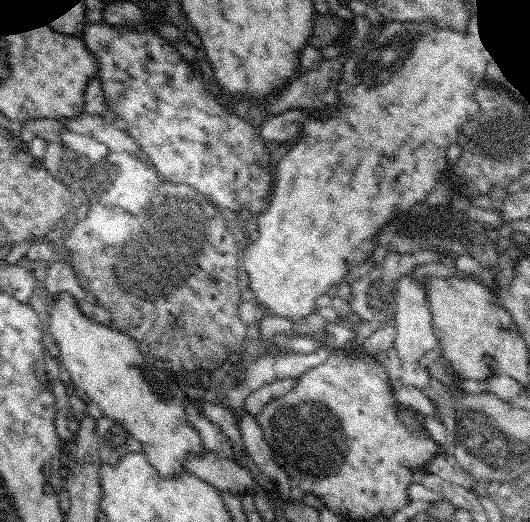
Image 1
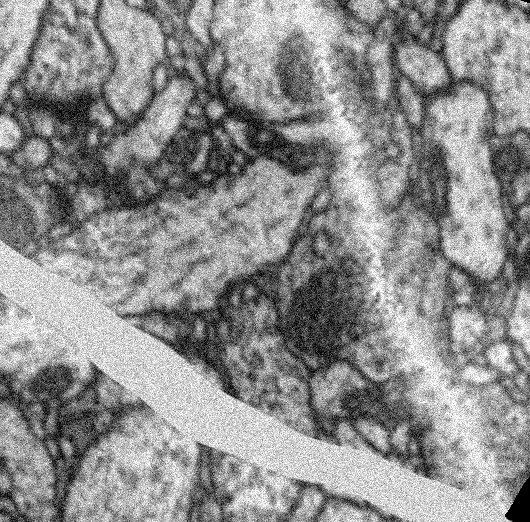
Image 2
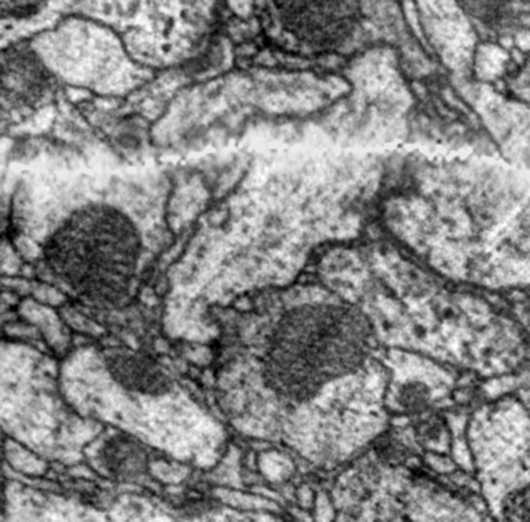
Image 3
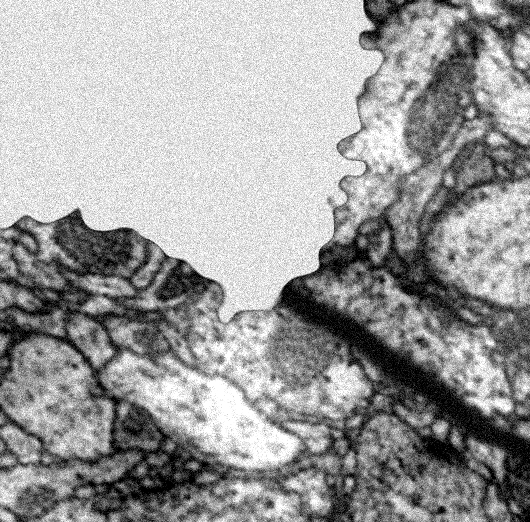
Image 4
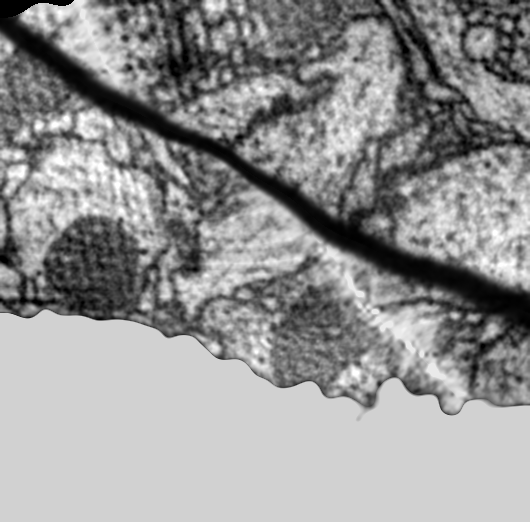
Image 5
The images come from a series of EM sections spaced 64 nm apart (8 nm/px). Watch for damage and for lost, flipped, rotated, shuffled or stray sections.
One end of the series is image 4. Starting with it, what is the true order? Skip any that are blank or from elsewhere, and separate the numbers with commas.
4, 1, 2, 5, 3

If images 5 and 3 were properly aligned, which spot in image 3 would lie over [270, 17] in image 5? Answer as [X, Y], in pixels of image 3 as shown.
[291, 13]

